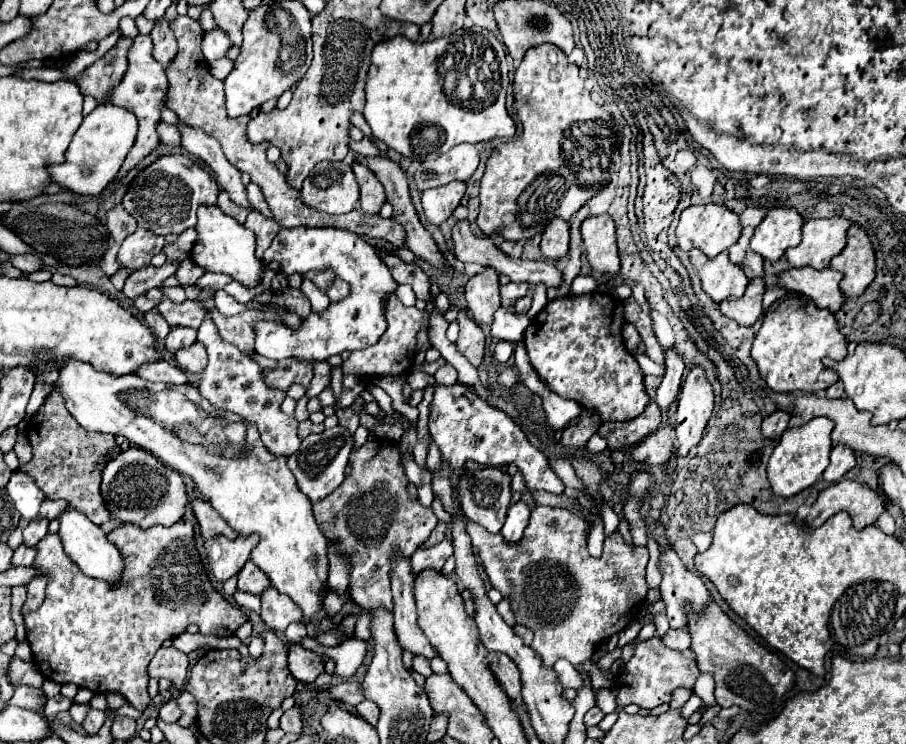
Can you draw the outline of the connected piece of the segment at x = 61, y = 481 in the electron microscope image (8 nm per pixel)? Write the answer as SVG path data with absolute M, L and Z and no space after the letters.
M51 394L45 398L39 412L29 420L27 438L33 448L33 458L25 466L21 466L21 470L35 480L45 496L51 500L65 498L73 508L83 512L97 526L107 522L111 516L99 496L99 472L103 470L103 466L99 470L93 470L93 466L97 462L107 462L105 456L115 456L119 452L115 436L83 430L67 412L65 400L59 394Z

